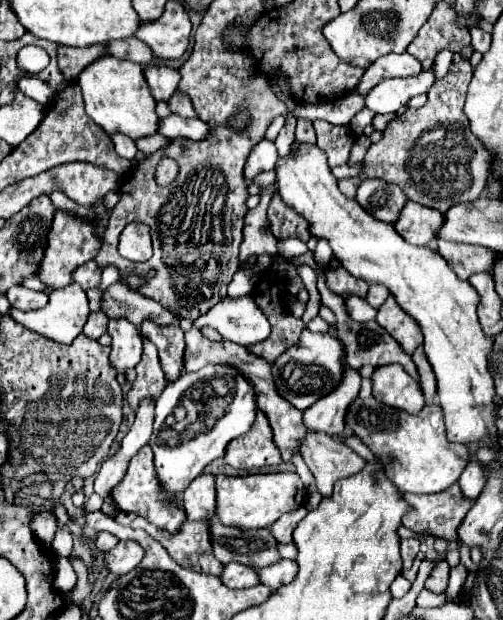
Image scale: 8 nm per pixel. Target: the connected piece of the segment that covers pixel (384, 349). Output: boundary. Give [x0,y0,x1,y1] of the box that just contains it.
[287,250,419,382]

